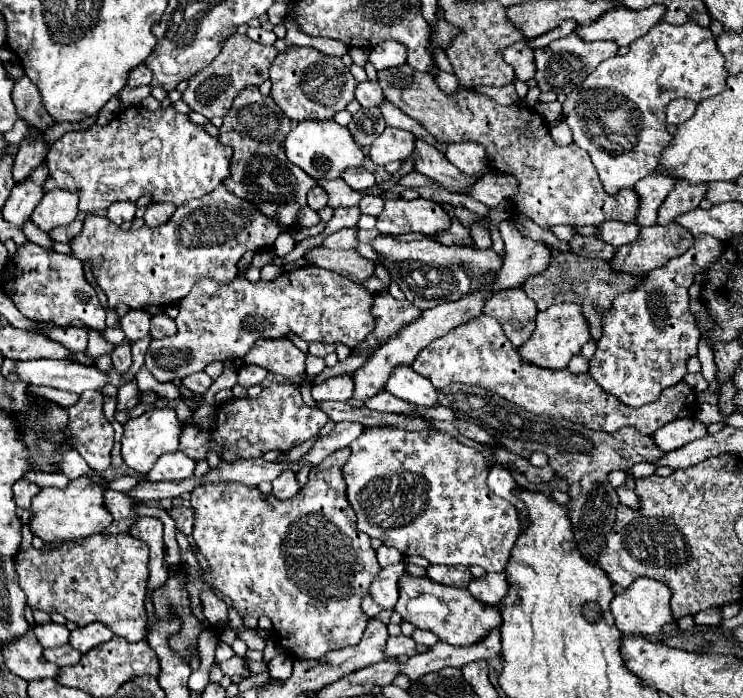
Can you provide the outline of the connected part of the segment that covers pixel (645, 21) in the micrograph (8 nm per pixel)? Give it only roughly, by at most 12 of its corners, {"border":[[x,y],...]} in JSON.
{"border":[[615,6],[575,34],[585,42],[629,46],[665,14],[665,6]]}

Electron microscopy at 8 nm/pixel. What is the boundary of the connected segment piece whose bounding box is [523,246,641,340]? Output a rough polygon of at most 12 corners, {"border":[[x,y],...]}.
{"border":[[553,246],[545,272],[523,284],[537,310],[579,304],[591,340],[601,312],[641,278]]}

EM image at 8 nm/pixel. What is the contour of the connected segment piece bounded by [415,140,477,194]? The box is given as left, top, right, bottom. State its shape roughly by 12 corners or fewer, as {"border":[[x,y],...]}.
{"border":[[415,142],[415,170],[447,192],[465,194],[463,174],[435,146]]}

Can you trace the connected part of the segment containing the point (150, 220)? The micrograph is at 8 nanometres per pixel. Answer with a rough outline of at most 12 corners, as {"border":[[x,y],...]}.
{"border":[[149,204],[143,220],[149,228],[165,224],[175,204]]}

